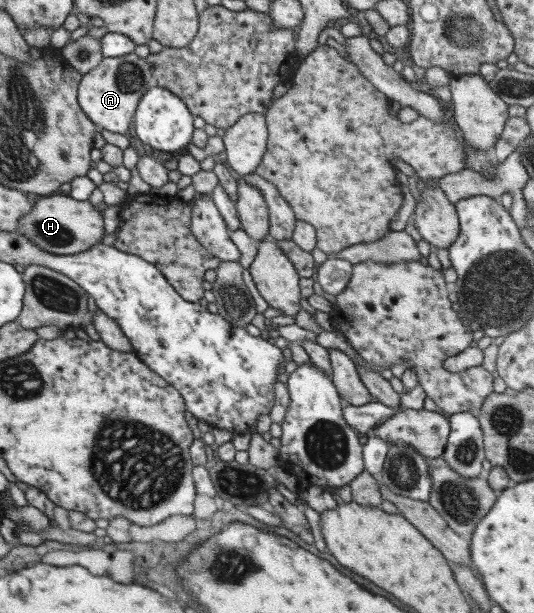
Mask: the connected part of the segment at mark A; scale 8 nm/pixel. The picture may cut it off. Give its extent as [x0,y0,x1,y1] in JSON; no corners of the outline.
[76,53,156,135]

